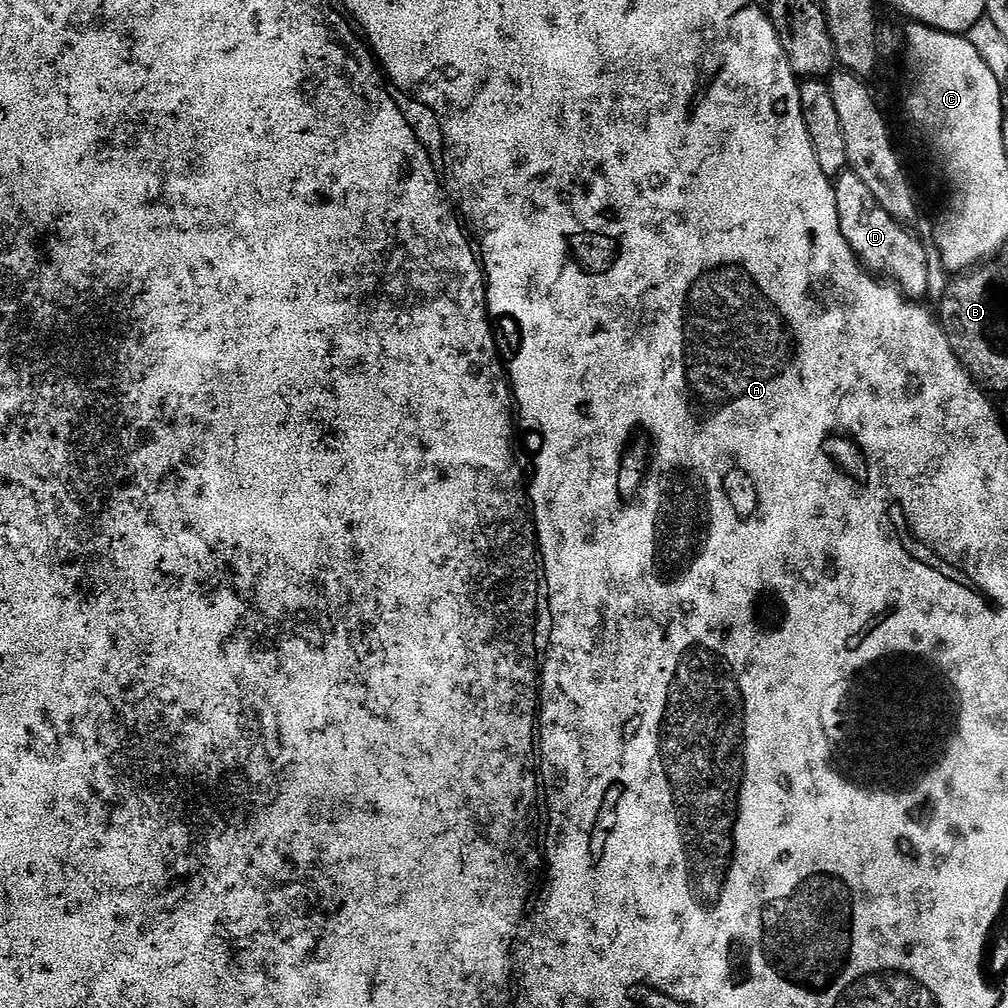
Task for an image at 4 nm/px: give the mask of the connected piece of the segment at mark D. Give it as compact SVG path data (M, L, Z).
M850 170L844 171L835 177L834 187L840 229L857 260L873 276L895 285L907 299L913 302L923 301L923 296L932 284L932 276L928 273L928 252L924 249L923 242L915 240L905 225L886 214L882 206L878 206L878 198L870 194L866 182L862 182L858 174Z

